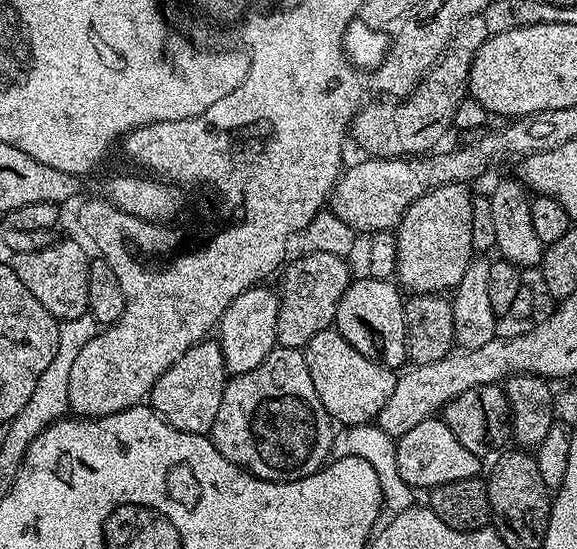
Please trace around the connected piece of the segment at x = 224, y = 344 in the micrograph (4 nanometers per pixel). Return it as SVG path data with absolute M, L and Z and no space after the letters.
M256 286L237 294L225 310L217 325L217 343L223 361L231 376L240 376L249 370L257 370L261 362L277 347L275 342L275 323L277 322L277 296L264 286Z

